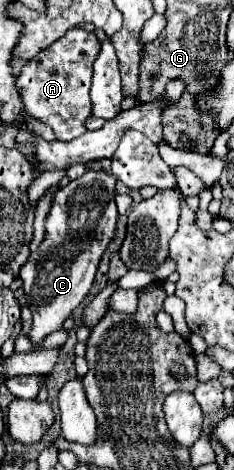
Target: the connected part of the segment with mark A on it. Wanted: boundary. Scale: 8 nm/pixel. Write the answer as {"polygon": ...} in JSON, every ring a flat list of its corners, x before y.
{"polygon":[[73,27,59,41,31,59,17,75,24,110,35,119,47,123,55,131,59,141,77,139,87,131,85,121,93,115,89,87,93,63,99,55,99,43,101,41,95,37,95,33]]}

